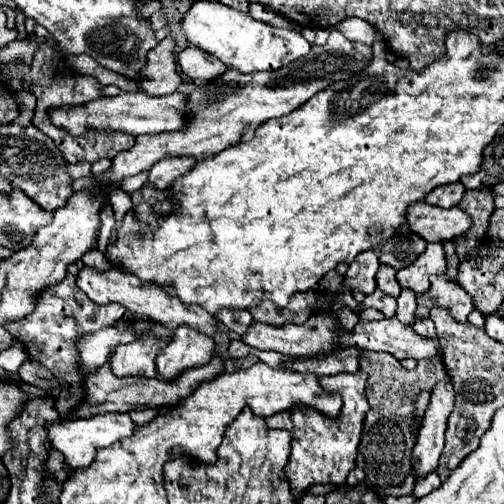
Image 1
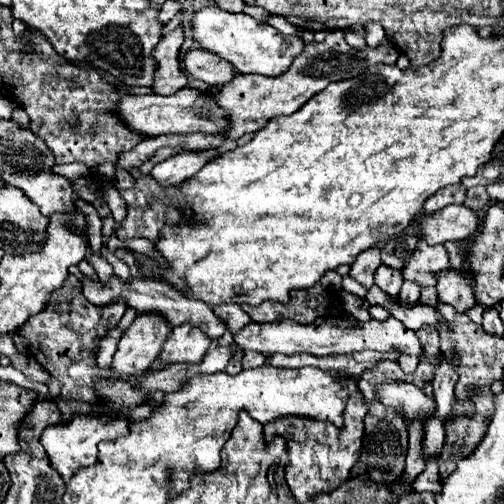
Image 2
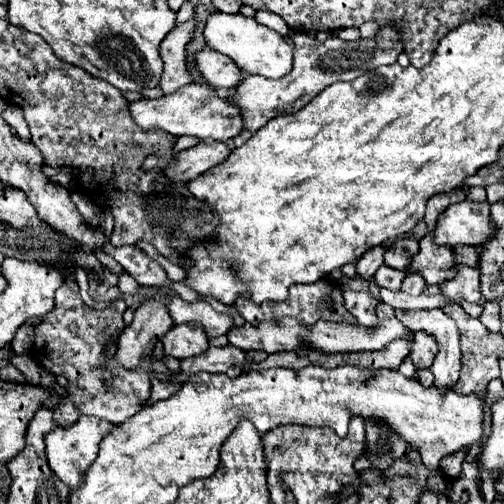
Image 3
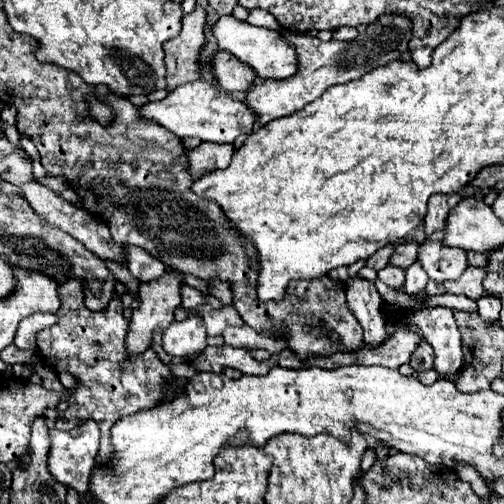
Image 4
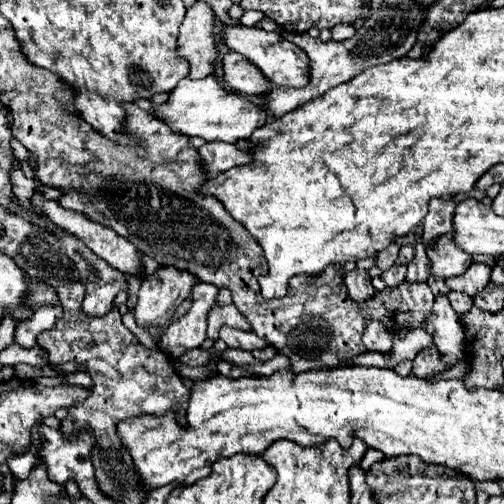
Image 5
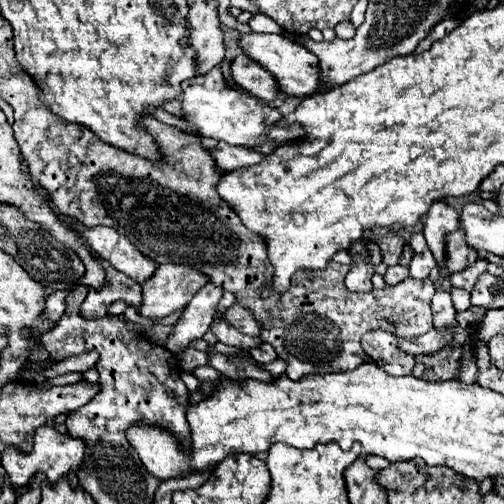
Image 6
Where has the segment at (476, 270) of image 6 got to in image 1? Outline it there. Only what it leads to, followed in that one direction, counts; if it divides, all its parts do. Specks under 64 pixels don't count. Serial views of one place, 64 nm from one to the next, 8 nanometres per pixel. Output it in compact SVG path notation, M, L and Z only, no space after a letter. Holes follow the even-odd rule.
M432 276L430 280L430 298L434 306L446 306L452 312L454 320L466 322L468 314L474 310L474 302L466 290L458 286L456 280L442 276Z

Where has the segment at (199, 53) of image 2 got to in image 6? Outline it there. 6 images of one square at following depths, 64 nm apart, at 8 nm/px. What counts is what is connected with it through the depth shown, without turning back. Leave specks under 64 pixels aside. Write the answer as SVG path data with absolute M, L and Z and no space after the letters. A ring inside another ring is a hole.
M240 54L230 62L230 72L232 72L232 80L236 82L236 86L246 90L248 94L252 94L264 102L276 100L276 96L280 92L276 80L272 78L272 74L268 74L264 68L260 68L260 64L250 60L246 54Z

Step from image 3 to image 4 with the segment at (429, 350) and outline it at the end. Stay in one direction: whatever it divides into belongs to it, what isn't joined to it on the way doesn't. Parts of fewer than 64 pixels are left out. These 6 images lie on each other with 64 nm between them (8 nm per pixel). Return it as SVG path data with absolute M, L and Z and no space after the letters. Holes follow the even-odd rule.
M422 340L416 348L416 352L412 352L412 358L410 358L410 366L420 372L420 370L430 370L432 368L432 362L434 362L434 352L432 352L432 346Z

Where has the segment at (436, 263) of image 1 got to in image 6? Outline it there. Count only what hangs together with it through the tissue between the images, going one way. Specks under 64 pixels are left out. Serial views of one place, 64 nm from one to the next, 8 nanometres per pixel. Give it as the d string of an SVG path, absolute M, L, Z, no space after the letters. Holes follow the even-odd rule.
M456 230L446 236L446 256L444 256L444 268L454 274L468 268L472 262L476 262L476 250L468 248L464 242L464 232Z

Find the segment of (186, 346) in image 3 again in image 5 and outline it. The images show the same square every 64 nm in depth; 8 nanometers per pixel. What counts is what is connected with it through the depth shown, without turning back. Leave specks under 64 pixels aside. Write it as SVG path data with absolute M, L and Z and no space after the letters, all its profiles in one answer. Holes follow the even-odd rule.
M196 282L192 294L194 294L194 304L188 310L188 314L172 322L166 328L164 336L160 338L160 348L174 358L182 356L186 350L200 348L202 342L206 340L206 316L216 300L218 288L212 284Z

